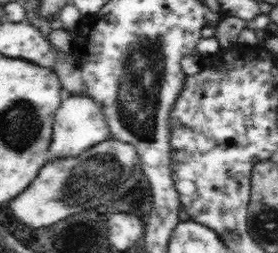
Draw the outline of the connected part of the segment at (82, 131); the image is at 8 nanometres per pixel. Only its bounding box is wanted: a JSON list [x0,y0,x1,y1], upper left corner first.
[49,90,111,160]

